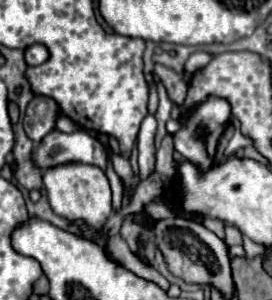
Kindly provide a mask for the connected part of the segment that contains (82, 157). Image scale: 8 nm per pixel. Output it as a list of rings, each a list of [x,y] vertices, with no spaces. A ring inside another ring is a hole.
[[[50,131],[34,149],[34,161],[88,161],[106,171],[108,153],[94,135],[86,131]]]

